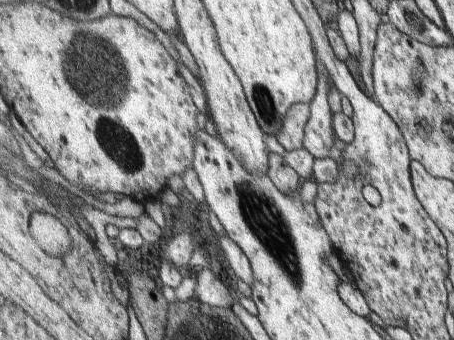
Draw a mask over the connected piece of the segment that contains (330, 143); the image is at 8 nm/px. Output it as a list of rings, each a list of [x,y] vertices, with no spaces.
[[[318,59],[318,85],[311,101],[311,116],[305,129],[305,148],[316,158],[329,158],[334,149],[334,114],[329,100],[333,79],[326,64]]]

